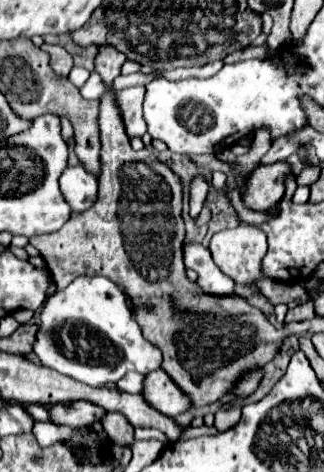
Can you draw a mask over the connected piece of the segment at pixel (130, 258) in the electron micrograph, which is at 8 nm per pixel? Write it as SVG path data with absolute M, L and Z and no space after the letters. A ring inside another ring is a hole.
M106 44L98 48L94 58L96 72L108 84L108 92L100 98L100 142L102 142L102 176L98 178L98 198L94 206L78 216L70 216L70 220L52 234L30 238L30 244L42 254L56 290L66 288L78 276L106 276L124 292L128 292L130 300L138 304L136 320L154 346L158 346L164 354L162 370L178 384L178 388L190 398L194 408L204 404L214 404L226 394L226 388L234 384L234 376L240 376L244 370L266 366L280 350L282 342L292 334L306 334L306 328L300 324L286 324L284 328L274 328L268 318L254 306L250 306L240 296L210 296L200 292L200 288L188 280L184 262L182 262L182 244L184 244L184 222L182 222L182 184L180 178L166 166L160 172L158 162L154 164L154 156L148 150L132 150L128 136L124 132L124 124L120 112L114 104L114 92L110 88L112 80L120 74L120 64L124 64L126 56L118 52L114 46Z

